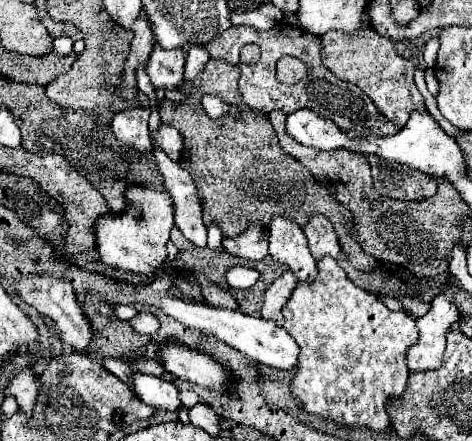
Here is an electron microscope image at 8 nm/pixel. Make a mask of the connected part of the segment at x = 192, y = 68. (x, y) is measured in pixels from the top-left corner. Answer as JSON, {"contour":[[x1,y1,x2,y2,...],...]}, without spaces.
{"contour":[[191,44,187,48,187,62,185,62,185,80,195,80,201,76,203,66,209,60,209,52,203,44]]}

